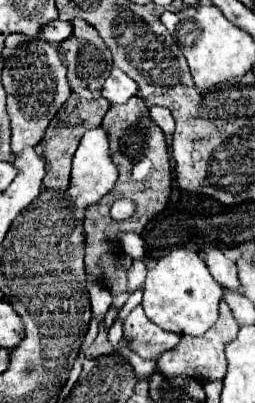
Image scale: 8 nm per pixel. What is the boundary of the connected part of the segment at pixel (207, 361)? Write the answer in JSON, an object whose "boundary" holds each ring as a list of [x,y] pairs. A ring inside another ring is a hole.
{"boundary":[[[222,302],[220,306],[220,318],[218,322],[204,334],[204,336],[182,336],[180,344],[168,352],[164,352],[156,362],[156,372],[162,372],[164,378],[176,378],[176,376],[190,376],[200,382],[208,380],[222,380],[226,374],[226,356],[224,346],[226,342],[234,340],[238,332],[238,324],[232,318],[232,312],[228,310],[228,304]]]}

